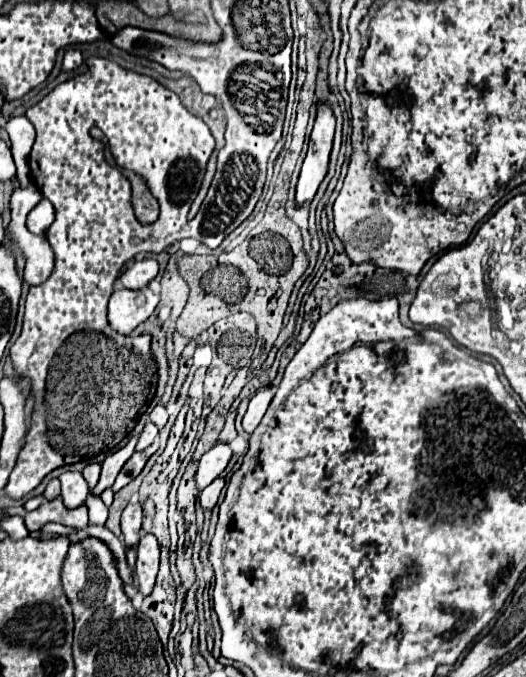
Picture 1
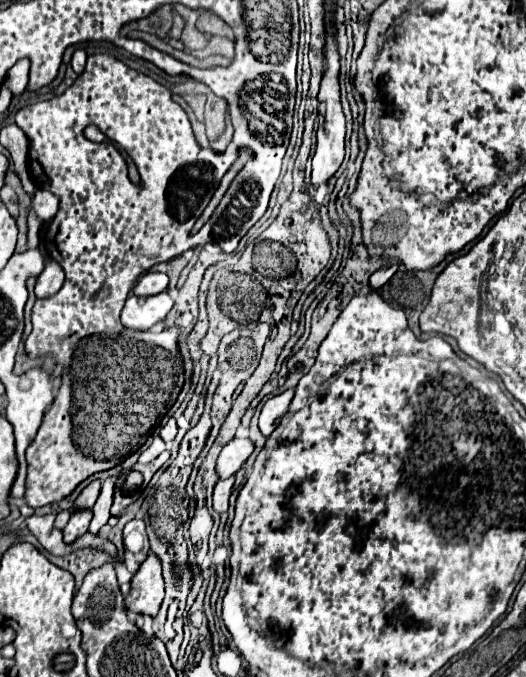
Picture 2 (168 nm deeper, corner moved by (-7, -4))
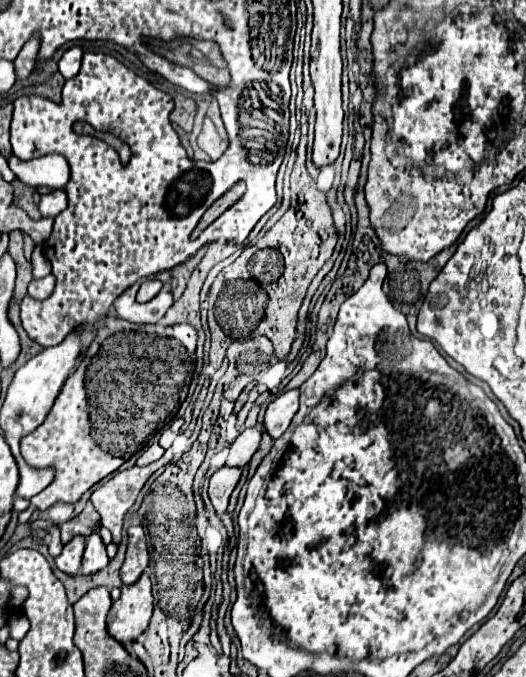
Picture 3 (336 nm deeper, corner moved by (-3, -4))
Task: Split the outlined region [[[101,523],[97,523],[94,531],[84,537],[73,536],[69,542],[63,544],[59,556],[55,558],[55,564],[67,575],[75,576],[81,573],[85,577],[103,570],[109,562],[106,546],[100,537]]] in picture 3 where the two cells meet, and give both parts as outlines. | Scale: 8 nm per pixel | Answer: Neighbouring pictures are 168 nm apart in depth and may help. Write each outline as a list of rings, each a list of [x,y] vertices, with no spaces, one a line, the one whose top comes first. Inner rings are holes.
[[[99,522],[94,531],[85,539],[85,549],[80,571],[85,577],[89,577],[89,575],[94,575],[94,573],[103,570],[109,562],[106,546],[104,546],[100,532],[98,532],[100,531],[100,527],[101,523]]]
[[[76,535],[69,542],[63,544],[60,555],[55,558],[57,568],[71,576],[80,573],[85,539],[86,537],[82,535]]]

